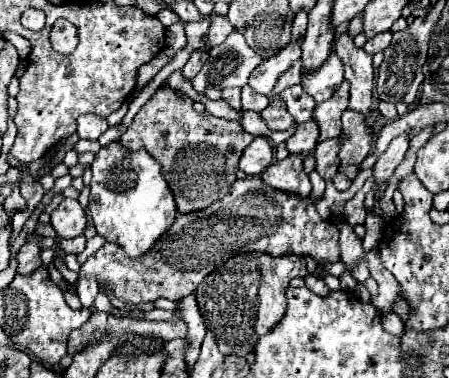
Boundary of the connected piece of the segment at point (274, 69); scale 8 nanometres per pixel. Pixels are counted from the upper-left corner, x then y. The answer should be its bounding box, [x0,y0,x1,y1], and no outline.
[249,38,301,94]

